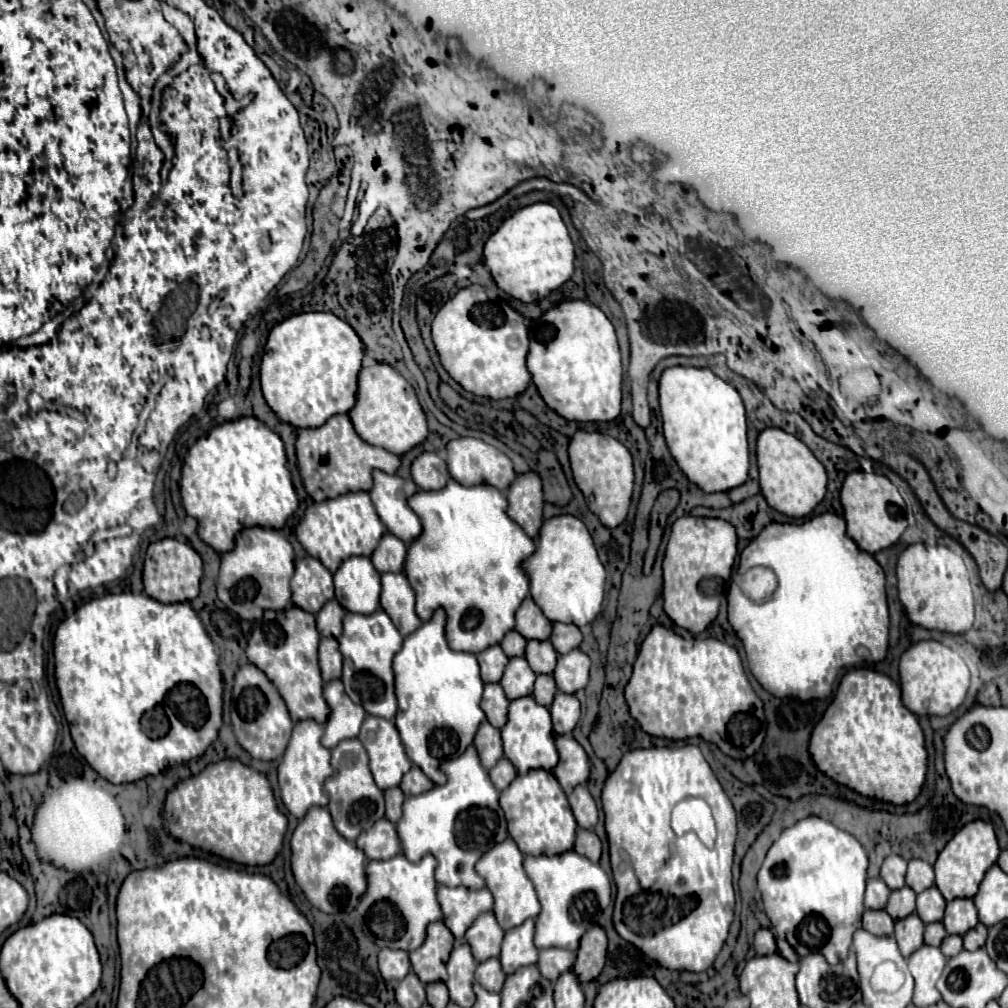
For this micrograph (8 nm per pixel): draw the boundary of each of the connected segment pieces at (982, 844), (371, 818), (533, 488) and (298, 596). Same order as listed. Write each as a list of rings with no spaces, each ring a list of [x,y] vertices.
[[[972,821],[964,825],[940,851],[934,871],[936,871],[936,887],[940,889],[942,897],[946,901],[958,899],[958,897],[974,897],[978,893],[978,885],[984,879],[984,873],[998,861],[1000,847],[996,841],[996,833],[990,823],[984,821]]]
[[[346,739],[340,747],[332,749],[332,767],[336,767],[336,775],[328,779],[324,785],[330,795],[330,815],[334,819],[334,827],[348,841],[356,841],[362,831],[368,831],[378,819],[384,817],[384,793],[376,787],[372,773],[368,769],[368,753],[358,739]]]
[[[536,473],[518,475],[512,487],[506,493],[508,497],[508,517],[524,527],[526,535],[538,541],[538,533],[542,527],[542,481]]]
[[[314,557],[298,559],[292,577],[294,605],[316,615],[330,599],[334,599],[332,573]]]

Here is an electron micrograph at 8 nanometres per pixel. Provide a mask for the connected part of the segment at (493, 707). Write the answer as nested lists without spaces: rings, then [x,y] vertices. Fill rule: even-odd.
[[[488,683],[484,687],[484,697],[482,697],[482,707],[486,713],[486,719],[496,727],[502,729],[508,721],[508,705],[510,701],[506,699],[502,687],[498,683]]]

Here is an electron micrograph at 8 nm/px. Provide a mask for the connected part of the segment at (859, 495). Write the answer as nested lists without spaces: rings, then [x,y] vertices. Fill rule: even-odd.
[[[862,471],[848,473],[840,491],[840,501],[844,507],[848,537],[856,541],[860,551],[870,555],[894,545],[908,525],[904,515],[904,499],[900,497],[898,489],[882,475]]]

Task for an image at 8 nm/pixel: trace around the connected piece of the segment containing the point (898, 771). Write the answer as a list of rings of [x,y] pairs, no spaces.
[[[854,669],[842,677],[834,701],[826,709],[822,721],[812,731],[810,755],[816,767],[828,777],[832,777],[836,783],[846,783],[846,787],[858,791],[864,797],[880,799],[894,805],[914,801],[926,781],[928,753],[918,717],[904,707],[900,687],[888,675],[882,675],[874,669]]]

